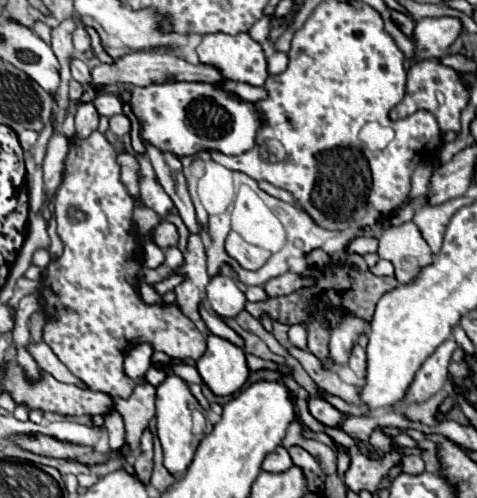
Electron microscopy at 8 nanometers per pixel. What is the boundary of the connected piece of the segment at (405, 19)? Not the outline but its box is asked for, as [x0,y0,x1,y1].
[391,12,415,40]

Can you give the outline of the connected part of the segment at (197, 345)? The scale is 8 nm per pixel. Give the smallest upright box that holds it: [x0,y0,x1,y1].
[39,130,207,398]

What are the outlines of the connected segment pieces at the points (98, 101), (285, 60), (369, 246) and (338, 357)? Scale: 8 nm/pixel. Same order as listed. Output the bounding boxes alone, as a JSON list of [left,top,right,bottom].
[[95,94,123,116],[267,52,289,75],[347,238,377,254],[329,316,367,366]]

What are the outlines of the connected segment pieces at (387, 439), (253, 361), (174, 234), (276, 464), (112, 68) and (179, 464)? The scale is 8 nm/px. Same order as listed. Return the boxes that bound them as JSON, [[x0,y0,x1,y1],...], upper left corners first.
[[369,430,393,452],[246,354,280,371],[153,222,179,248],[263,446,293,474],[91,52,221,86],[157,374,205,478]]

